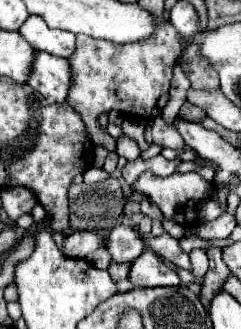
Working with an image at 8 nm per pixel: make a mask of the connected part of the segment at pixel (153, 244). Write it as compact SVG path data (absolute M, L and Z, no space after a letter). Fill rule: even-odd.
M142 234L142 240L154 250L154 254L158 254L160 258L166 258L168 262L184 268L184 270L190 270L192 264L190 264L190 258L188 254L182 252L178 240L174 240L172 236L168 234L162 234L162 236L150 236L150 234Z

